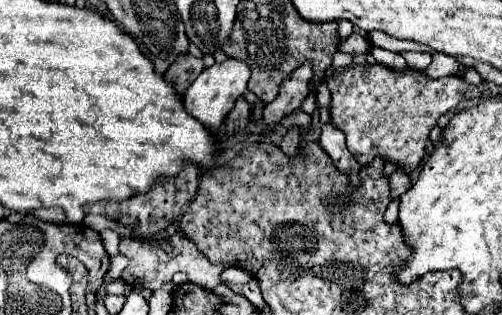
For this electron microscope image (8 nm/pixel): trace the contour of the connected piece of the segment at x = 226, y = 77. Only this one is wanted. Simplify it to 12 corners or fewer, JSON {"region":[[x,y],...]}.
{"region":[[238,59],[204,69],[184,109],[212,135],[244,95],[248,65]]}

